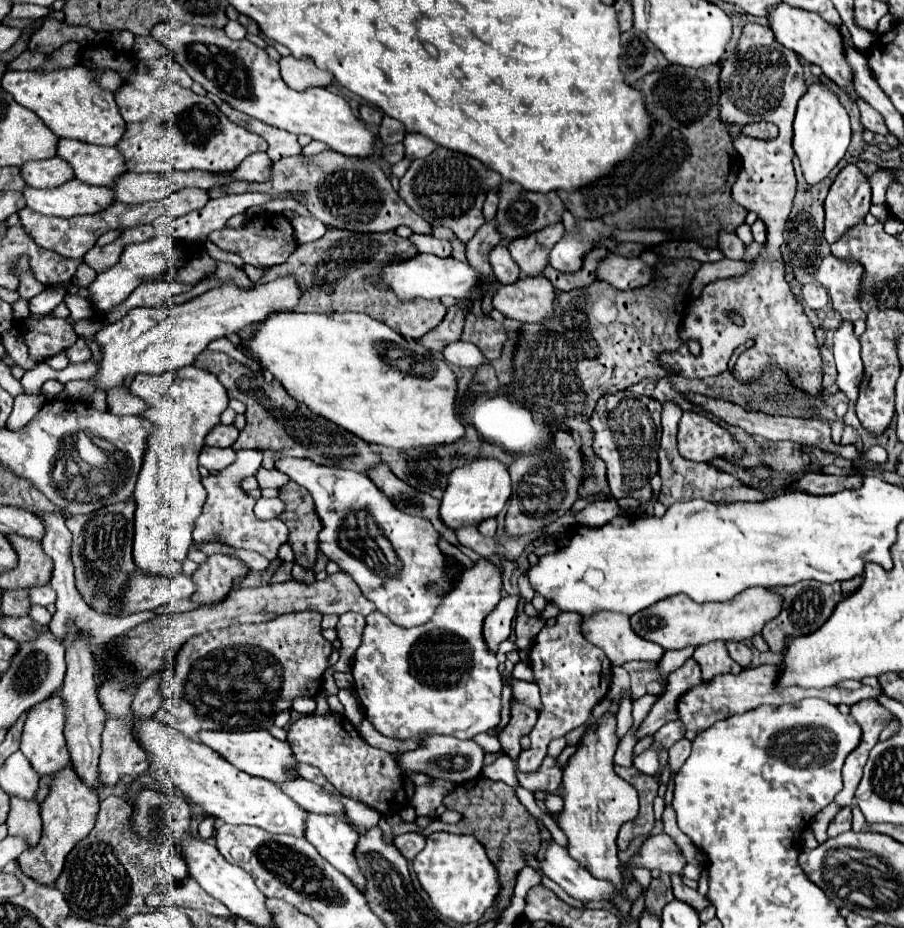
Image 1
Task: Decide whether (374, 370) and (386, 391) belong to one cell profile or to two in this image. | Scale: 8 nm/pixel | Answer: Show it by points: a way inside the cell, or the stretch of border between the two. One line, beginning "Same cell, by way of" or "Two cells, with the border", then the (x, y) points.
Same cell, by way of (374, 386)

